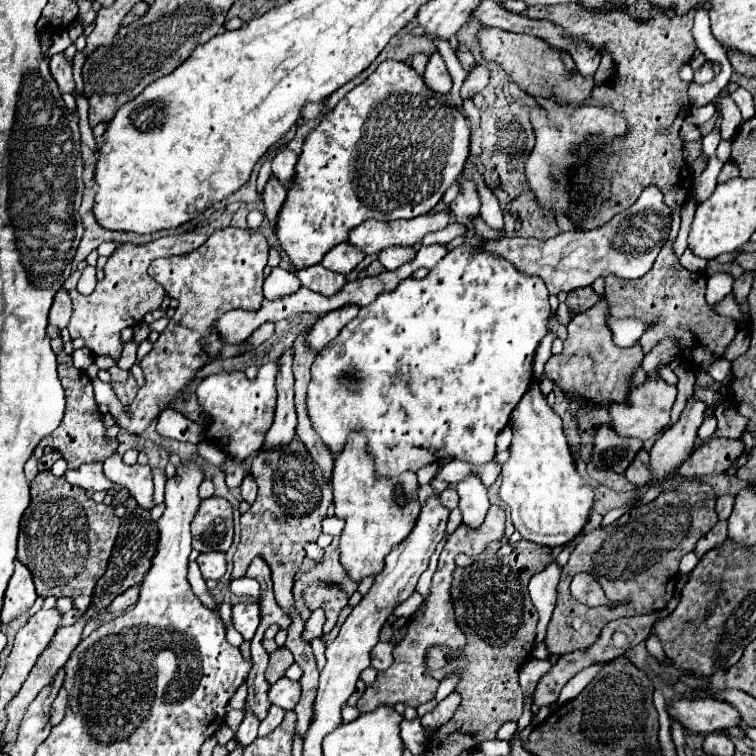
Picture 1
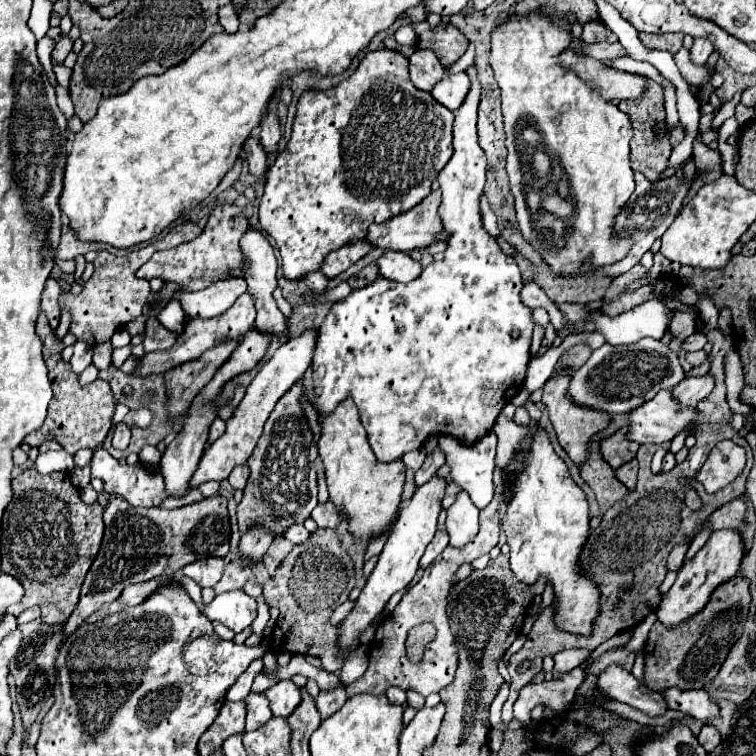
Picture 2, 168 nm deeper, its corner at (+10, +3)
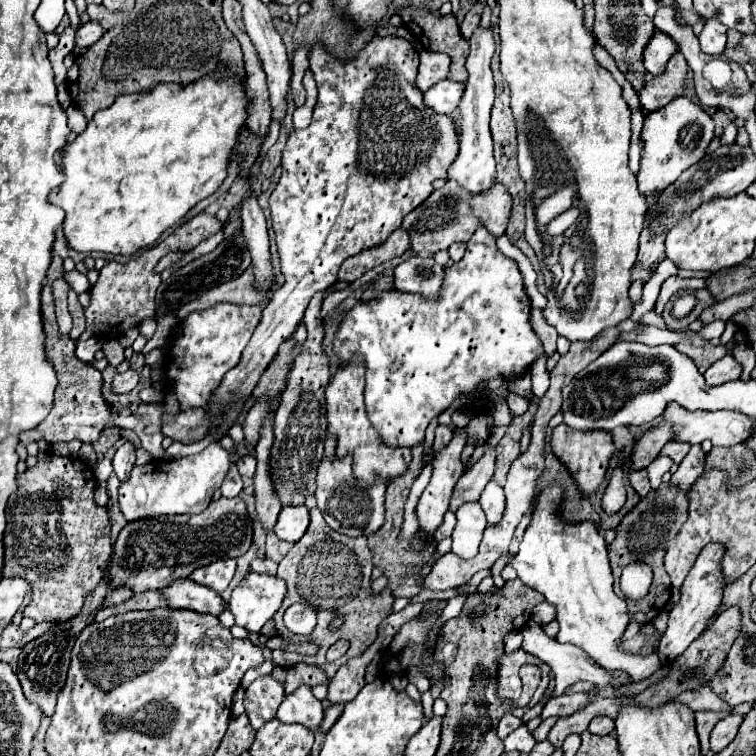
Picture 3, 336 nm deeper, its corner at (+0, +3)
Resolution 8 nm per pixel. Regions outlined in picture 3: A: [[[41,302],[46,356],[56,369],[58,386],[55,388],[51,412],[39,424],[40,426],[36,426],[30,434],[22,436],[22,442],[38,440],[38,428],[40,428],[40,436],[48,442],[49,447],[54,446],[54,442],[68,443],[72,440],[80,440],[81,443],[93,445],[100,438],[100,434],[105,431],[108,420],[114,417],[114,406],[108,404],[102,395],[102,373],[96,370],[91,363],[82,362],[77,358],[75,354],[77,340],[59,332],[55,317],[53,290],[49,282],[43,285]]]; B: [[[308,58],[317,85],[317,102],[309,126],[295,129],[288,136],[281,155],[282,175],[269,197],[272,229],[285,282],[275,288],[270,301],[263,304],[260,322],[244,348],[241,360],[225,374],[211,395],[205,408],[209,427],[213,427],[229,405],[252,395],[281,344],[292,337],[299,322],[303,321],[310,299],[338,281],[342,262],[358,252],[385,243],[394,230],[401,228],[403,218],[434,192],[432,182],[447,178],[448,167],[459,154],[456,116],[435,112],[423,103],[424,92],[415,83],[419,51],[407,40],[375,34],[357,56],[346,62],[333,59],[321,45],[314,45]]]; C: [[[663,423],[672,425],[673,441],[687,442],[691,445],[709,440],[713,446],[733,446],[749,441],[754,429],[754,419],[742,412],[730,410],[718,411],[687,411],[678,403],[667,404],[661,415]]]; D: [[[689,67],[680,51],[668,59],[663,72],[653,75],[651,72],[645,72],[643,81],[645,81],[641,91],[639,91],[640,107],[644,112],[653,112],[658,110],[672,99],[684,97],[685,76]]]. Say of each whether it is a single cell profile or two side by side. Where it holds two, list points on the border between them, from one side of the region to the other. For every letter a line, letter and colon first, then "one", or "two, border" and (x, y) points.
A: one
B: one
C: one
D: one

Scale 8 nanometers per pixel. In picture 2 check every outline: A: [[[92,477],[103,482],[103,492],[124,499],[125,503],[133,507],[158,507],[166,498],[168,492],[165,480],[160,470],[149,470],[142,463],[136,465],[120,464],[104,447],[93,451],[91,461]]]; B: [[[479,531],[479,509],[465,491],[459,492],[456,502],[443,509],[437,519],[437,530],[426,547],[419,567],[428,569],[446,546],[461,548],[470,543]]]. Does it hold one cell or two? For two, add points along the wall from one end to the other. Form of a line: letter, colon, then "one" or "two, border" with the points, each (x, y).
A: one
B: two, border (447, 509), (444, 524), (449, 544)

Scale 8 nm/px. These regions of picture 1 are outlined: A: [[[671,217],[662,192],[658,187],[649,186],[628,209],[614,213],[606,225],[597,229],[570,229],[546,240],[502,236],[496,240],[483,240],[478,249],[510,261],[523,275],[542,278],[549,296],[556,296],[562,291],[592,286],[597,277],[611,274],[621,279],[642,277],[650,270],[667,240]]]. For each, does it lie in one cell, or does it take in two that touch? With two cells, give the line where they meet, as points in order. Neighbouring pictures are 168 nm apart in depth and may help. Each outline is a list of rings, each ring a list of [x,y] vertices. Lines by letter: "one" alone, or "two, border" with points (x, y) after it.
A: one

